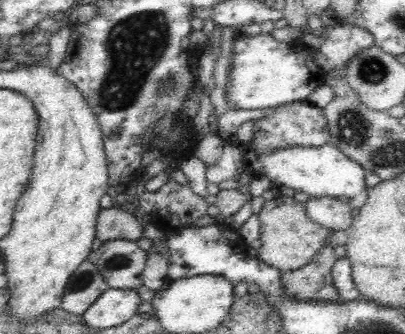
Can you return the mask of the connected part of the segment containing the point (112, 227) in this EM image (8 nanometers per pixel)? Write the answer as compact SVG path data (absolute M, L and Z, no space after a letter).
M116 204L110 209L101 209L96 222L96 238L103 242L112 239L134 241L142 236L142 224L134 214L122 211Z

